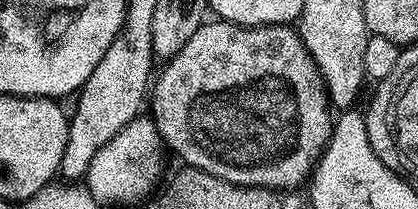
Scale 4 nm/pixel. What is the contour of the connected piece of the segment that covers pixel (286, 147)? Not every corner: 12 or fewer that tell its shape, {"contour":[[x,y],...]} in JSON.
{"contour":[[203,22],[154,81],[162,141],[295,188],[333,127],[294,27]]}

